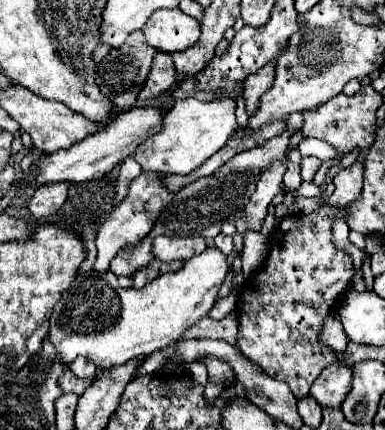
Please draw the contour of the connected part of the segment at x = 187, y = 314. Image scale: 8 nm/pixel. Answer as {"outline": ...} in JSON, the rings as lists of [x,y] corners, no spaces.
{"outline":[[[209,247],[201,255],[185,261],[183,269],[165,273],[143,289],[119,287],[117,277],[111,271],[77,275],[51,313],[49,341],[57,349],[59,363],[71,365],[77,355],[83,355],[97,367],[109,369],[127,363],[133,357],[151,355],[153,351],[167,347],[195,321],[209,315],[227,269],[227,255]]]}

